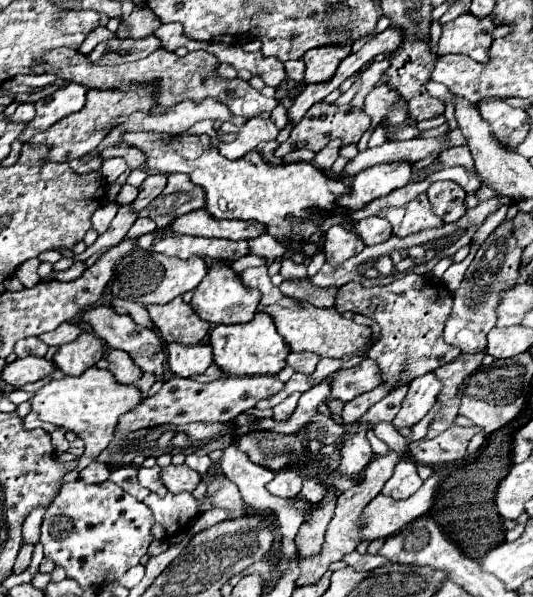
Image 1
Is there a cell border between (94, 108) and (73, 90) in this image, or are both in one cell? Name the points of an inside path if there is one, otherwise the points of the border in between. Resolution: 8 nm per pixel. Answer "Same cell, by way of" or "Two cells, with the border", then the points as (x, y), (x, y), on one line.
Two cells, with the border (28, 142), (29, 139), (32, 139), (32, 136), (48, 131), (61, 119), (78, 113), (86, 103), (88, 88)

